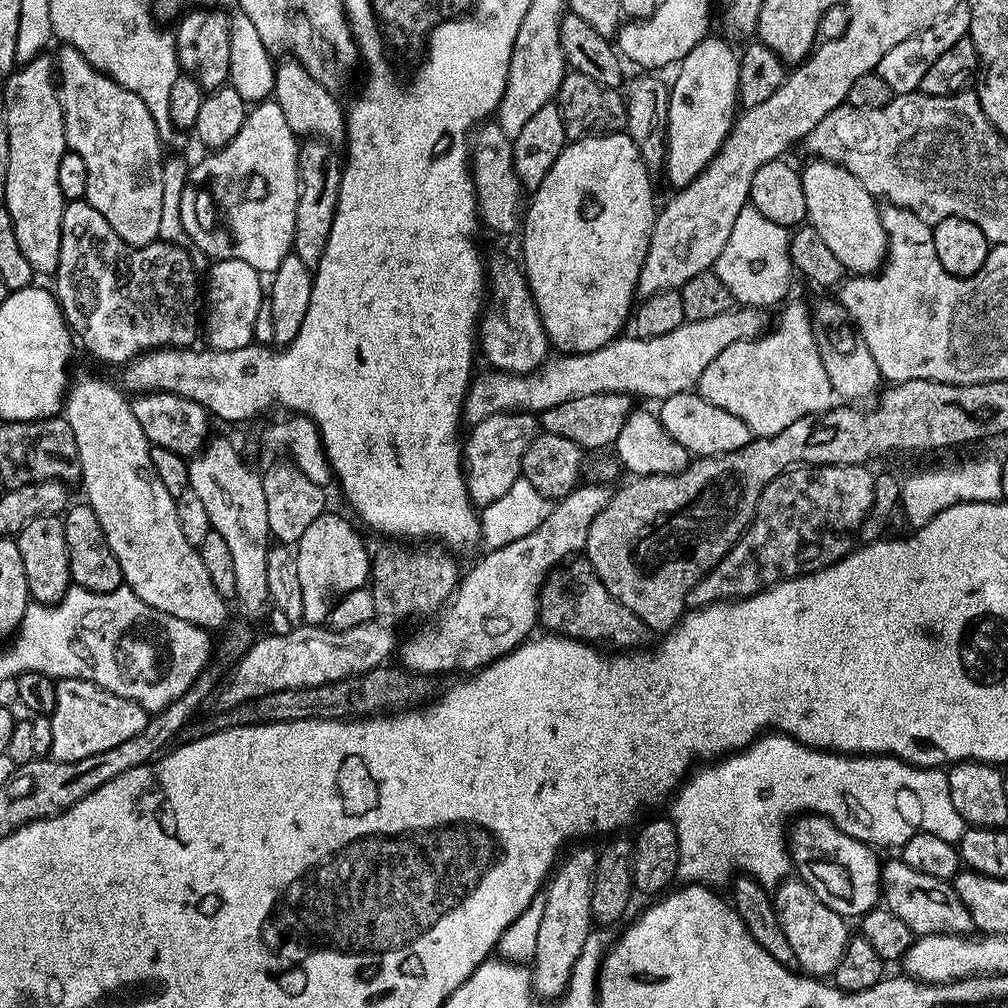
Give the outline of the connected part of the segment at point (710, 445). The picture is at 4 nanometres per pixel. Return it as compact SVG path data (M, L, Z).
M696 390L679 392L659 401L658 415L666 434L670 434L674 442L681 444L696 458L737 452L754 438L750 426L746 426L742 418L734 418L730 410L722 410L722 406L714 406L714 402L706 402L706 398L702 398Z

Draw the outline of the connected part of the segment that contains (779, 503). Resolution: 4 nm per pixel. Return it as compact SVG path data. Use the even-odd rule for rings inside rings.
M813 464L789 468L766 485L756 503L756 513L747 530L736 539L733 548L686 594L685 605L695 610L721 600L744 600L765 592L773 584L790 580L805 572L816 572L848 555L854 548L854 537L874 502L876 476L871 467L862 464Z

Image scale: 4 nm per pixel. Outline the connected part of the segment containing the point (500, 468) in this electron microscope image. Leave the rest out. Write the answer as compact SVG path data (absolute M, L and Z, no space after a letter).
M499 412L482 422L471 425L469 432L472 433L469 434L468 441L465 439L462 444L464 485L473 505L483 506L502 498L502 494L506 494L506 490L510 490L510 486L514 486L514 482L521 479L522 454L538 434L538 420L530 412Z

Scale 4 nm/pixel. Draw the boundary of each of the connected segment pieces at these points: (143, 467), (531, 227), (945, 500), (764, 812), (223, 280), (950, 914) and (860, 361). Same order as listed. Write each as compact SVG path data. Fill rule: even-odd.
M80 380L66 393L62 415L78 442L86 502L102 522L102 534L118 558L124 584L146 606L205 630L223 629L229 623L229 601L214 590L197 545L186 542L182 535L176 497L162 486L150 458L152 445L134 418L129 397L117 388L106 380Z
M627 131L605 132L565 143L546 178L531 193L532 201L527 201L522 216L522 267L549 345L557 353L593 352L625 331L624 323L629 323L634 312L633 297L658 211L652 201L651 179Z
M980 456L977 460L964 460L961 464L944 464L941 468L928 468L925 472L916 472L909 480L900 485L900 503L902 516L912 523L913 529L921 528L930 518L955 504L973 504L974 502L996 502L1002 497L1002 470L1000 460L991 460Z
M764 734L743 750L733 751L713 764L716 764L713 768L693 771L679 785L680 793L670 813L672 825L678 834L676 876L689 884L717 886L723 882L727 868L740 868L736 870L765 886L779 884L790 872L785 824L793 814L824 816L840 832L872 846L899 846L905 844L915 832L938 834L938 838L959 845L966 827L958 810L954 810L954 802L950 802L947 771L918 768L895 756L841 754L823 748L809 748L791 736Z
M217 260L208 268L208 313L202 316L202 332L208 335L209 349L218 352L229 352L230 350L242 350L247 344L253 343L254 318L258 318L258 310L266 300L266 288L260 280L261 273L254 270L254 266L246 266L246 262L237 260Z
M899 858L884 860L880 870L880 887L882 900L887 908L916 936L926 934L968 934L973 931L970 914L953 891L947 880L930 878L930 874L918 874L918 870L910 870Z
M836 298L820 300L811 305L810 315L818 354L822 358L822 366L826 366L826 378L830 378L833 393L844 402L871 401L881 391L882 377L878 362L874 362L874 354L870 354L870 346L866 346L866 338L862 338L854 326L846 306L842 306Z

